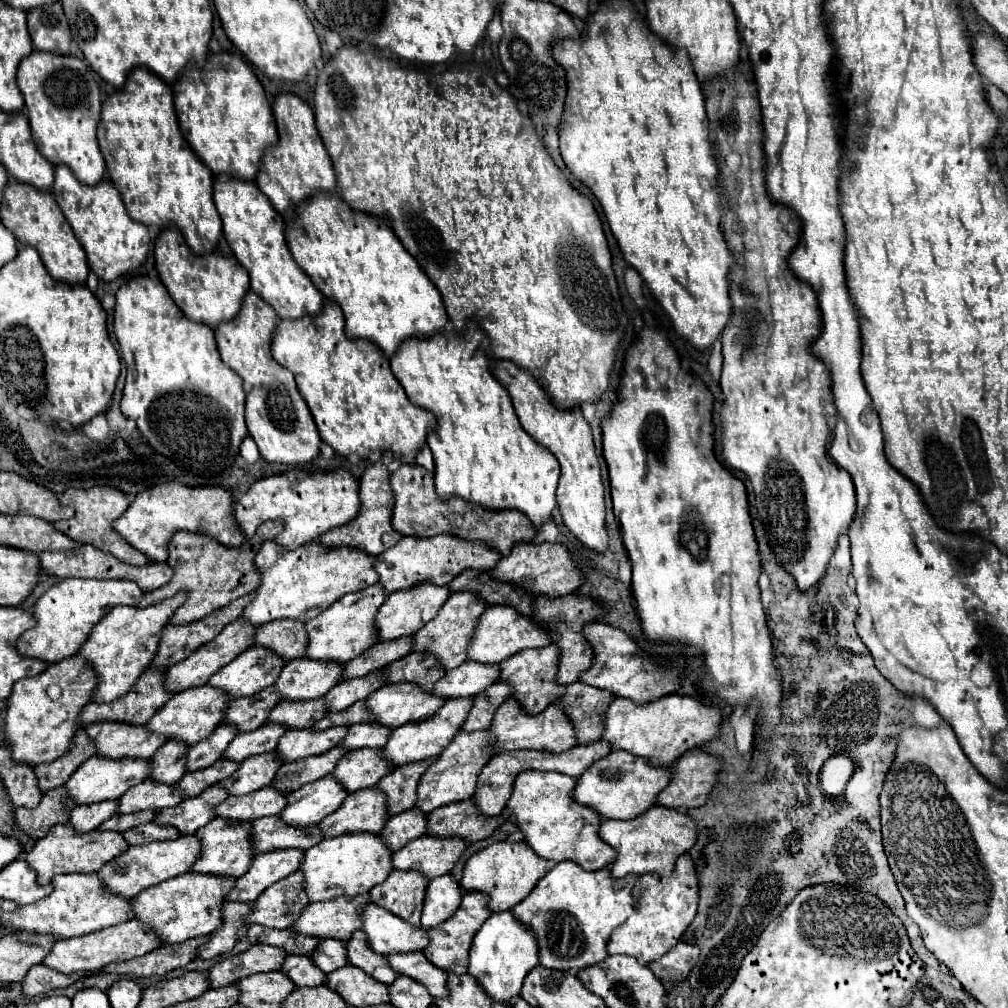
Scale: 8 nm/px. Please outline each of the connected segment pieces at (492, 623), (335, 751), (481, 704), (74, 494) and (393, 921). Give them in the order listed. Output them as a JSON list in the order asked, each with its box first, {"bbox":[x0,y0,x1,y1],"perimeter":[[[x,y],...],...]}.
[{"bbox":[468,606,552,664],"perimeter":[[[490,606],[476,624],[474,638],[468,646],[468,660],[476,660],[484,664],[500,664],[502,660],[514,656],[520,650],[544,648],[550,642],[552,640],[548,630],[544,630],[542,626],[536,626],[532,622],[532,616],[522,616],[512,606]]]},{"bbox":[272,746,346,792],"perimeter":[[[336,746],[320,756],[308,756],[298,762],[288,762],[278,770],[276,778],[272,780],[272,786],[278,788],[280,792],[286,792],[286,790],[294,792],[312,780],[332,774],[332,770],[336,768],[336,762],[344,754],[346,754],[346,750],[342,746]]]},{"bbox":[462,682,512,732],"perimeter":[[[496,682],[492,686],[488,686],[488,690],[480,692],[474,698],[474,706],[462,726],[462,730],[466,732],[474,732],[474,730],[486,730],[492,724],[492,718],[498,710],[498,706],[508,700],[512,696],[512,686],[508,686],[508,682]]]},{"bbox":[54,486,150,566],"perimeter":[[[94,486],[94,488],[88,488],[88,490],[82,490],[82,488],[70,488],[66,490],[64,494],[59,497],[60,503],[65,506],[71,506],[76,508],[76,514],[74,518],[70,520],[60,520],[56,522],[54,526],[64,532],[66,536],[70,536],[72,540],[78,540],[82,544],[92,544],[104,552],[110,552],[114,554],[118,560],[126,562],[126,564],[132,564],[132,566],[144,566],[148,564],[150,560],[136,548],[132,548],[128,542],[124,542],[124,538],[120,534],[116,534],[116,530],[112,528],[112,522],[116,518],[120,518],[128,504],[130,504],[130,498],[118,490],[118,488],[112,488],[112,486]]]},{"bbox":[362,904,430,956],"perimeter":[[[374,904],[366,906],[362,920],[362,930],[368,934],[370,948],[384,956],[420,952],[430,942],[426,928],[412,926]]]}]

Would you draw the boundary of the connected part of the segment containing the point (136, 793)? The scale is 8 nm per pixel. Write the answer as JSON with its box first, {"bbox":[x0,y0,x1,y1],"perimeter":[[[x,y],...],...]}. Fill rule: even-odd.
{"bbox":[118,780,184,814],"perimeter":[[[144,780],[138,786],[132,786],[122,798],[120,798],[120,812],[118,814],[130,814],[138,810],[162,810],[176,806],[184,800],[184,794],[180,794],[178,784],[162,784]]]}

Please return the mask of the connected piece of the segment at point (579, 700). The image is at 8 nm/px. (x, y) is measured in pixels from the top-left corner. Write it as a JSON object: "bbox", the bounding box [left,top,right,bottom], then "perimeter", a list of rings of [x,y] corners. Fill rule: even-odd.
{"bbox":[556,682,616,744],"perimeter":[[[574,682],[566,686],[566,694],[556,700],[562,704],[568,718],[572,720],[578,744],[588,744],[600,740],[604,734],[604,714],[616,696],[608,690],[592,688],[584,682]]]}

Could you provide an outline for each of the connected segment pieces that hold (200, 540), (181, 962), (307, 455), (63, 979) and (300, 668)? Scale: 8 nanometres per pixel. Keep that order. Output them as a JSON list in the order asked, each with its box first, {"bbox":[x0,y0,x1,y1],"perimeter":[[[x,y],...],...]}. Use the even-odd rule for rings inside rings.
[{"bbox":[136,520,284,624],"perimeter":[[[276,520],[264,522],[264,526],[260,526],[260,530],[256,530],[256,534],[252,538],[248,538],[236,550],[226,548],[218,540],[204,536],[204,534],[176,532],[168,546],[168,550],[170,550],[168,564],[174,568],[174,578],[166,586],[162,586],[154,592],[146,592],[144,598],[136,606],[140,606],[140,608],[150,606],[164,598],[172,598],[180,590],[186,590],[188,600],[176,610],[170,624],[188,624],[192,620],[200,620],[200,618],[208,616],[210,612],[230,604],[232,600],[236,600],[248,592],[254,592],[262,582],[262,572],[254,566],[254,556],[260,550],[262,542],[274,538],[276,534],[280,534],[280,530],[284,530],[282,522],[276,522]]]},{"bbox":[102,936,208,978],"perimeter":[[[198,936],[198,938],[192,938],[188,942],[180,942],[176,946],[160,946],[140,958],[132,958],[128,962],[114,962],[114,964],[108,964],[102,972],[114,972],[114,974],[126,974],[126,976],[132,976],[134,978],[140,978],[140,976],[162,976],[170,970],[176,970],[176,968],[184,968],[190,960],[194,960],[198,954],[198,948],[208,942],[208,936]]]},{"bbox":[216,290,320,466],"perimeter":[[[248,290],[238,316],[216,328],[218,350],[222,360],[244,380],[246,426],[248,434],[258,444],[260,456],[268,462],[308,466],[320,452],[320,434],[304,398],[296,388],[294,374],[280,366],[270,354],[270,342],[278,322],[280,318],[274,308],[254,294],[254,290]]]},{"bbox":[22,964,84,996],"perimeter":[[[36,964],[30,968],[26,980],[22,982],[24,986],[24,994],[28,996],[38,996],[38,994],[44,994],[48,990],[54,990],[54,988],[66,988],[70,984],[74,984],[74,980],[80,980],[84,976],[84,972],[80,974],[62,974],[62,972],[56,972],[48,966],[42,966],[42,964]]]},{"bbox":[276,658,344,700],"perimeter":[[[312,658],[290,660],[280,678],[276,690],[282,700],[314,700],[328,694],[338,682],[342,682],[344,664],[340,662],[316,662]]]}]

